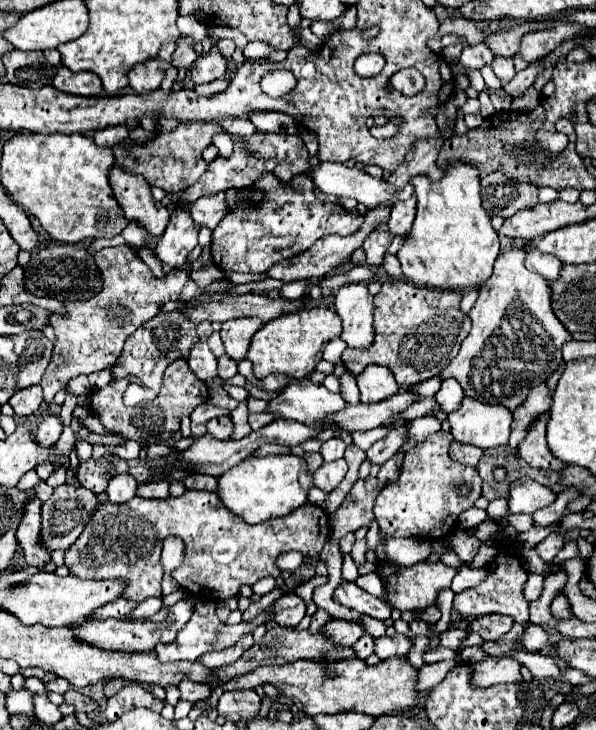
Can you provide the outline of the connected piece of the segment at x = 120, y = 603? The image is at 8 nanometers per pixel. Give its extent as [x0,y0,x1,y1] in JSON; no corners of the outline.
[93,599,137,619]

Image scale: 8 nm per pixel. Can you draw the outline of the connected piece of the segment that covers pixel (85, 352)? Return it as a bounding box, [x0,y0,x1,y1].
[41,245,203,403]

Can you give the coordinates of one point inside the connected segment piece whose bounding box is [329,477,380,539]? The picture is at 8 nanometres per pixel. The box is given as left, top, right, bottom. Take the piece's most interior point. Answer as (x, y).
(356, 511)

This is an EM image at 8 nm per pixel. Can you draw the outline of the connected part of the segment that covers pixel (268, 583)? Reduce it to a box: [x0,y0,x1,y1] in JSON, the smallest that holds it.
[252,577,276,596]

